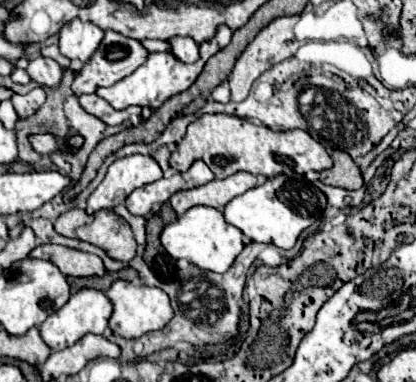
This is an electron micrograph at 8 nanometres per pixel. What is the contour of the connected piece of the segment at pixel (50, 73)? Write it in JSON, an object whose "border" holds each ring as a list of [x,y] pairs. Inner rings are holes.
{"border":[[[45,56],[29,60],[27,72],[29,72],[33,82],[43,84],[43,86],[51,86],[51,88],[57,88],[61,82],[61,76],[63,76],[61,66],[55,60],[45,58]]]}

